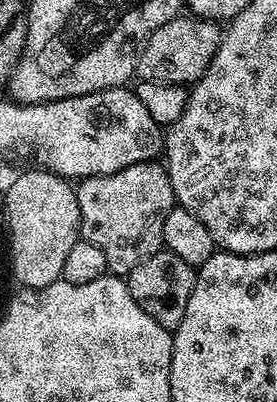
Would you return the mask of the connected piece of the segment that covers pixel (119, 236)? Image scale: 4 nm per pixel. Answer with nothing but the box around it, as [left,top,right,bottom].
[75,161,177,275]

